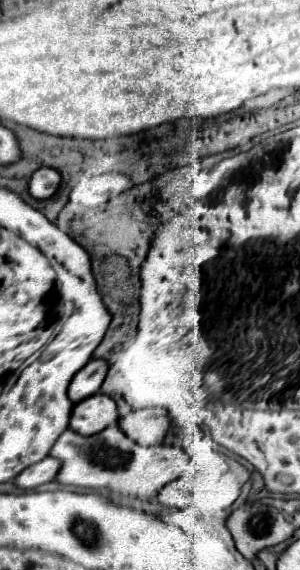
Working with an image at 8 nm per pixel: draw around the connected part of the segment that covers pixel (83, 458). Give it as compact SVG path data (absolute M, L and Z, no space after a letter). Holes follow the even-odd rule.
M108 426L94 436L80 436L74 430L64 430L50 450L50 456L60 460L60 470L56 474L58 484L70 484L92 490L112 490L122 496L134 496L148 500L156 496L168 482L182 476L188 462L184 448L176 446L140 446L132 442L118 426ZM166 462L176 462L176 468L166 468Z

